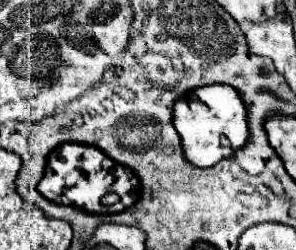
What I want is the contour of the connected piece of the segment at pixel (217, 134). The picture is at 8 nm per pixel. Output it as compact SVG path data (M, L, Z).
M211 84L203 88L195 88L181 96L173 108L173 126L181 136L181 146L185 158L199 168L207 168L217 164L223 158L233 156L235 150L243 148L249 136L247 120L245 120L245 104L237 90L227 84Z

